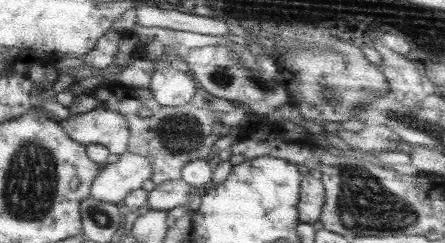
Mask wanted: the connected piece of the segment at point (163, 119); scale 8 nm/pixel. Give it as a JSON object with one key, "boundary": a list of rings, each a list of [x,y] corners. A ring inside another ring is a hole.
{"boundary":[[[116,81],[108,83],[108,85],[100,85],[92,91],[84,91],[82,95],[96,99],[100,103],[98,105],[100,109],[124,113],[124,117],[130,123],[130,131],[132,131],[128,153],[136,153],[136,155],[150,159],[150,163],[154,167],[152,179],[156,185],[182,179],[184,167],[188,163],[204,161],[210,155],[214,143],[218,139],[222,139],[224,135],[228,135],[232,131],[232,127],[240,125],[244,121],[244,117],[248,115],[246,107],[218,99],[214,95],[208,95],[206,89],[202,89],[202,87],[198,87],[198,95],[186,107],[164,107],[164,105],[156,103],[150,89],[124,87]],[[140,107],[148,107],[152,111],[152,115],[148,119],[140,119],[138,117]]]}

